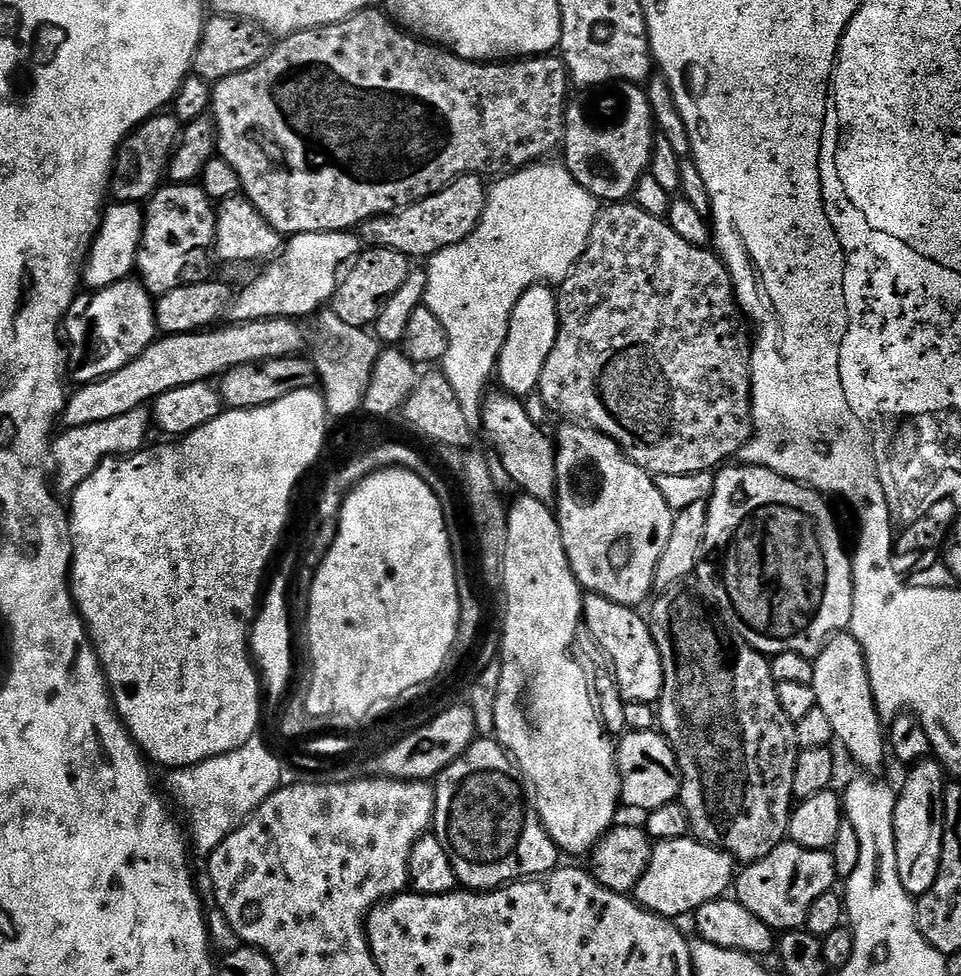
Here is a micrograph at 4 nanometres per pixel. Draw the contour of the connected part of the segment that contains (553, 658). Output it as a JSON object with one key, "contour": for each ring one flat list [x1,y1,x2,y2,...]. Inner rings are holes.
{"contour":[[517,495,517,500,511,501,508,508,508,533,506,534,506,550,504,551,504,570,502,573,502,589,504,588,504,633,500,636,500,651,498,657,501,662,501,681,498,685,497,701,494,704,495,739,508,751,508,755,516,761,521,777,530,789,531,799,540,816,540,821,550,838,556,843,561,853,580,856,591,853,596,843,604,838,608,829,617,823,616,807,621,807,620,776,616,773,616,750,614,740,606,731,604,723,600,721,600,714,596,711,596,701,592,698,592,686,584,668,576,659,573,648,577,643,576,631,582,628,582,613,584,610,584,596,576,575,572,573,570,562,566,558,566,546,562,542,560,523,556,521,555,511,545,501]]}

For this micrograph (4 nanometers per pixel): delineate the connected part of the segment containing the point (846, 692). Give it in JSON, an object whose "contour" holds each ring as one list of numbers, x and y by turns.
{"contour":[[851,631,837,632,814,657,812,689,816,695,816,706,830,718,833,737,844,743,844,748,861,764,861,769,880,768,886,756,886,728,876,710,872,697,870,678,866,670,866,658,862,646,852,637]]}

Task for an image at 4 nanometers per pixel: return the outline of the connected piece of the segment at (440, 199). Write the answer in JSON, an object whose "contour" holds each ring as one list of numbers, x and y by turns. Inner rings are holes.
{"contour":[[469,174,457,176,454,182,450,182,438,194,427,196,425,200,418,200,409,208,402,208,399,212,392,212,388,216,376,216,360,225,358,235,365,245,377,248,389,248,400,252,403,256,415,258,427,258,433,256,438,250,446,250,446,246,454,246,465,240,476,228,484,209,484,198,486,195,486,184,479,175]]}

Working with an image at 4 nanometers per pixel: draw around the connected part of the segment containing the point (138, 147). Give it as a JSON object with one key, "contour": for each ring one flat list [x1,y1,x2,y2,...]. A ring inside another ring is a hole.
{"contour":[[157,114,151,116,129,132,116,152,116,162,112,165,110,196,121,204,140,204,156,193,165,183,168,165,172,163,172,152,180,142,182,125,175,115]]}

